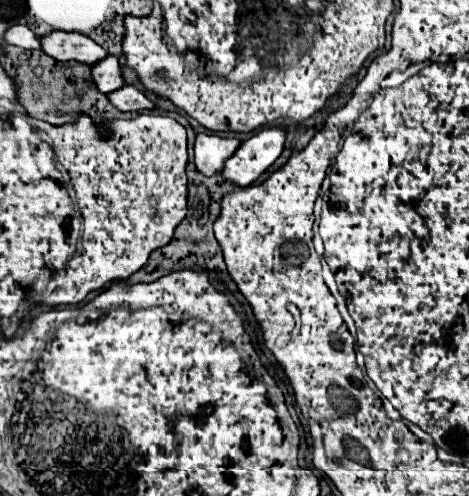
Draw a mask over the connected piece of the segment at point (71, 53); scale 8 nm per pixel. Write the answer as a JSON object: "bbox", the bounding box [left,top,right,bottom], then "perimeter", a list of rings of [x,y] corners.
{"bbox":[43,32,107,66],"perimeter":[[[51,32],[43,36],[43,52],[59,62],[77,60],[87,66],[107,56],[105,48],[101,48],[91,38],[83,34],[75,34],[75,32]]]}

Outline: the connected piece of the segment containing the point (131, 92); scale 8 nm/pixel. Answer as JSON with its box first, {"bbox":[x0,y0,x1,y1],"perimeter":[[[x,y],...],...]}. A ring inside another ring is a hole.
{"bbox":[107,86,157,112],"perimeter":[[[123,86],[111,94],[107,94],[107,98],[123,112],[143,112],[143,110],[153,110],[157,108],[143,90],[137,90],[135,86]]]}

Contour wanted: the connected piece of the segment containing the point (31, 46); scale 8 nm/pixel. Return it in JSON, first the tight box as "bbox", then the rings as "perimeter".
{"bbox":[5,26,41,50],"perimeter":[[[11,26],[5,32],[5,40],[9,44],[15,44],[19,48],[27,48],[27,50],[39,50],[41,48],[41,36],[37,36],[35,32],[31,32],[27,26]]]}

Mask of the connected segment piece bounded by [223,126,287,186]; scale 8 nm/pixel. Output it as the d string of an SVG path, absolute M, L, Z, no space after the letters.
M283 126L265 128L245 140L227 160L223 176L237 186L253 184L283 152L287 130Z

